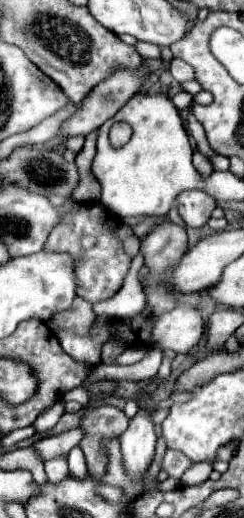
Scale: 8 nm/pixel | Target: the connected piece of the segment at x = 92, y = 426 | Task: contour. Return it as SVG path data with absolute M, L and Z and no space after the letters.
M99 406L85 412L81 422L81 428L85 430L85 442L79 446L85 452L87 466L93 476L101 476L107 464L107 456L101 450L101 440L107 436L121 436L127 426L129 418L115 406Z

